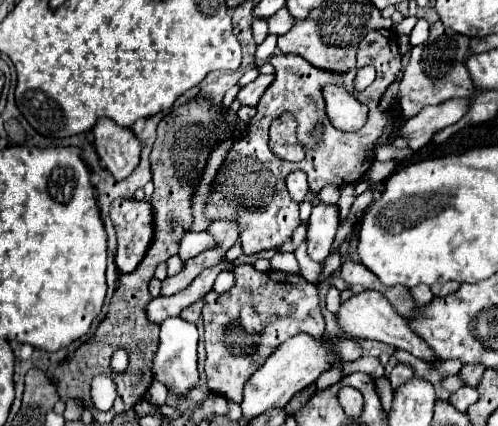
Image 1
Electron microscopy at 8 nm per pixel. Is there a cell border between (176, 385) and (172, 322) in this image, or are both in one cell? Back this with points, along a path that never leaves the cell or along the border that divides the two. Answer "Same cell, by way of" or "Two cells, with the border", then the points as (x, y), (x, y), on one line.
Same cell, by way of (177, 380), (187, 350)

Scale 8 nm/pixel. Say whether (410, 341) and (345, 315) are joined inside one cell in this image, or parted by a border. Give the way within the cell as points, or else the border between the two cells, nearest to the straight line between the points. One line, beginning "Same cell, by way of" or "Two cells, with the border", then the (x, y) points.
Same cell, by way of (408, 337)

